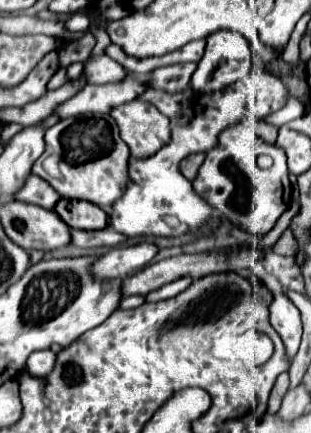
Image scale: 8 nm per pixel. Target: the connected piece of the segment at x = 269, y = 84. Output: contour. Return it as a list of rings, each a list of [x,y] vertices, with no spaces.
[[[254,64],[250,72],[252,86],[258,86],[256,90],[256,116],[268,116],[270,110],[278,110],[282,106],[282,96],[286,96],[286,86],[272,74],[264,70],[262,64]]]

